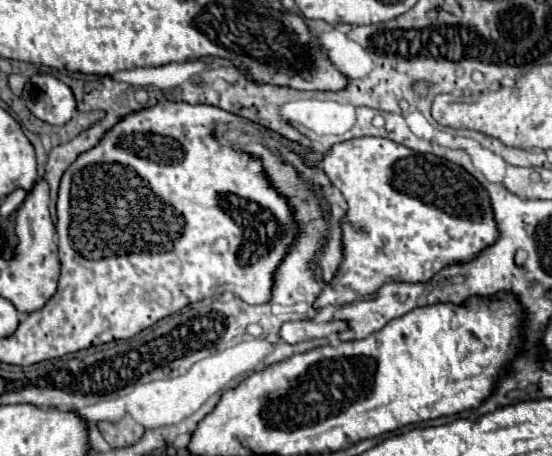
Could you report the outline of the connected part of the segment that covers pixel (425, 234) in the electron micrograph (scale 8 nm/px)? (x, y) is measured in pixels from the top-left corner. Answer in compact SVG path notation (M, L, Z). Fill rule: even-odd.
M362 137L334 145L326 155L316 155L318 165L328 175L330 183L340 189L348 203L344 217L344 261L342 269L316 297L316 309L334 305L344 307L354 301L374 299L378 289L390 281L430 281L442 265L454 261L474 261L478 253L486 251L498 241L498 225L490 209L488 191L460 165L436 155L412 151L400 143L384 137Z

